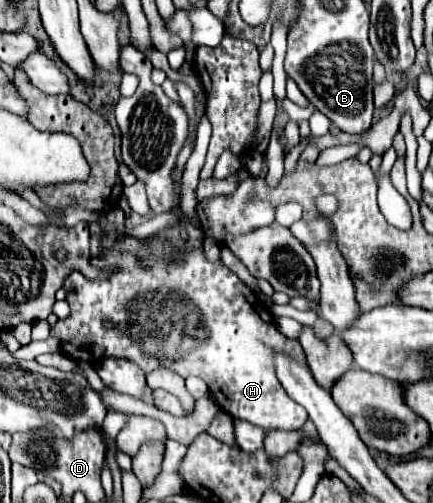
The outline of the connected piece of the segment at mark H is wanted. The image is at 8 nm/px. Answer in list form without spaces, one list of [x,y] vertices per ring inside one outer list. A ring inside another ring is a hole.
[[[190,246],[186,250],[188,252],[184,256],[184,264],[160,262],[158,266],[142,268],[136,256],[112,248],[104,252],[104,256],[90,260],[90,264],[96,268],[114,268],[110,278],[88,280],[80,272],[72,272],[72,276],[68,276],[68,280],[64,282],[64,288],[68,292],[66,300],[72,308],[72,314],[66,320],[58,320],[52,328],[52,336],[60,340],[62,352],[68,358],[92,362],[94,366],[96,360],[104,356],[128,356],[130,360],[140,364],[146,374],[156,370],[158,366],[166,366],[180,372],[184,378],[198,376],[206,380],[220,408],[232,418],[246,420],[264,430],[300,430],[308,414],[300,404],[286,396],[282,384],[278,382],[274,354],[288,352],[290,356],[296,356],[300,364],[306,364],[302,346],[298,344],[298,340],[290,340],[278,330],[260,296],[248,290],[248,286],[240,282],[234,272],[228,272],[228,268],[224,266],[210,264],[202,250],[194,250]],[[104,316],[112,320],[112,330],[102,328]]]

